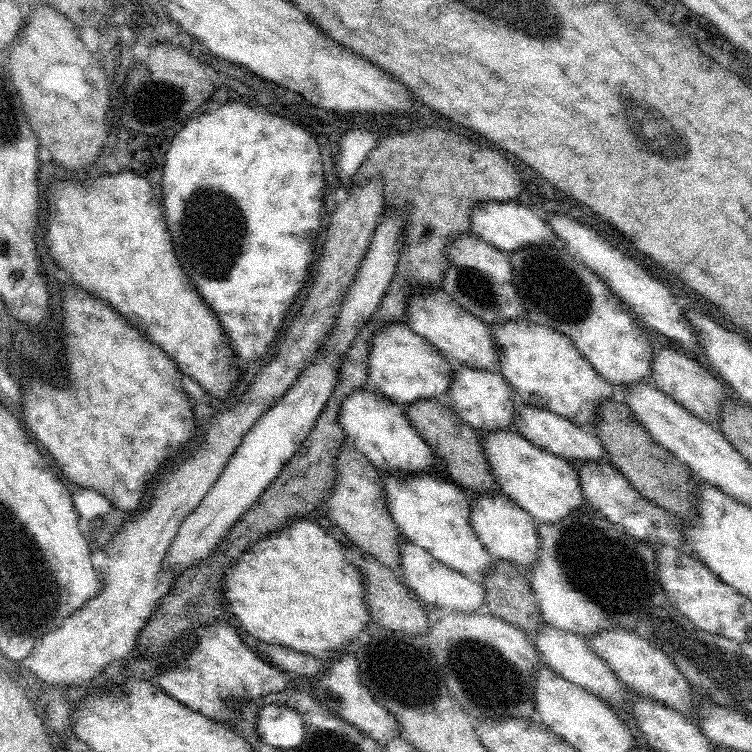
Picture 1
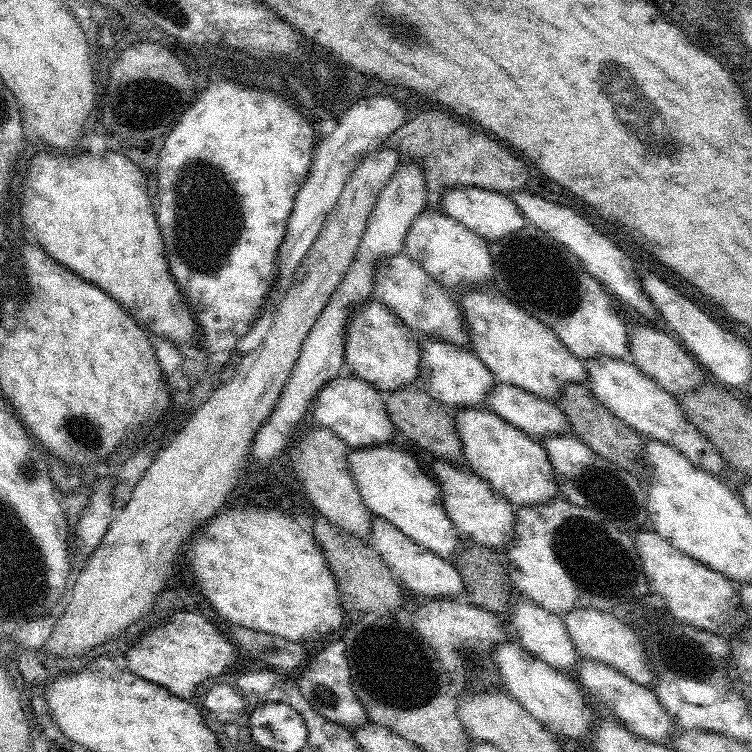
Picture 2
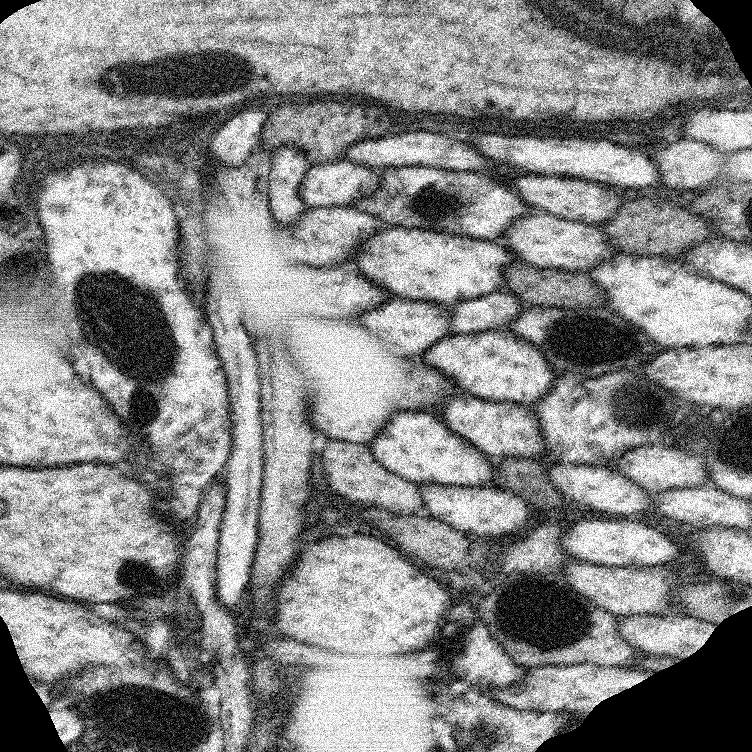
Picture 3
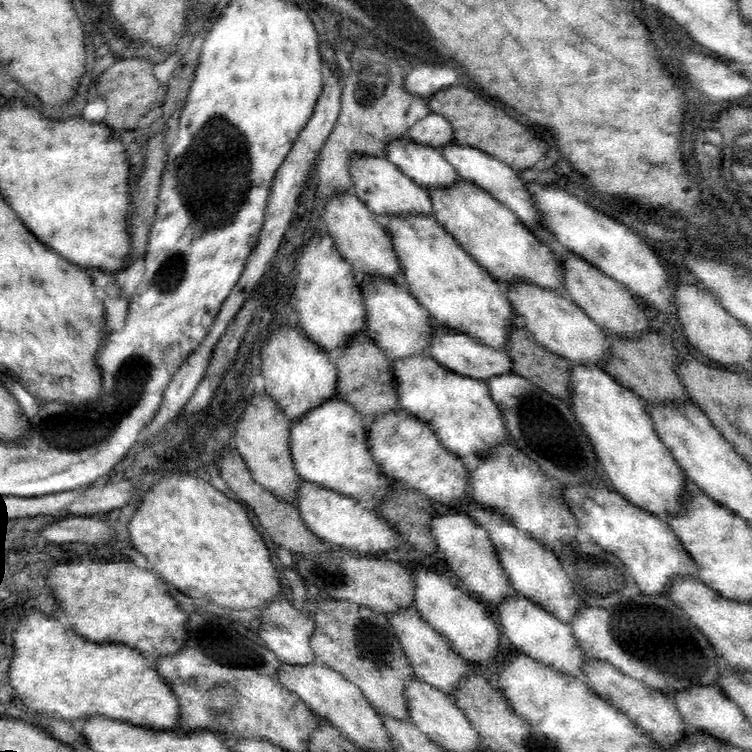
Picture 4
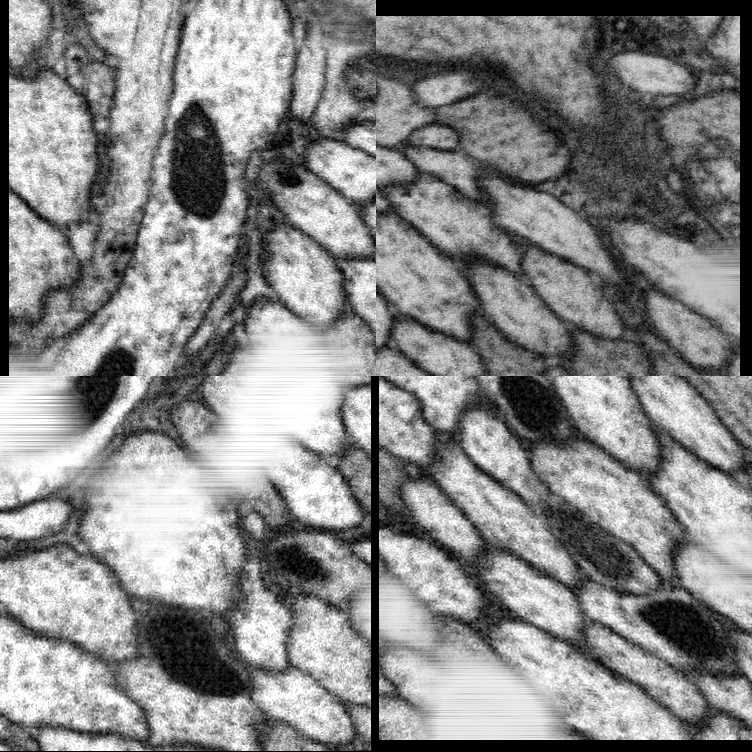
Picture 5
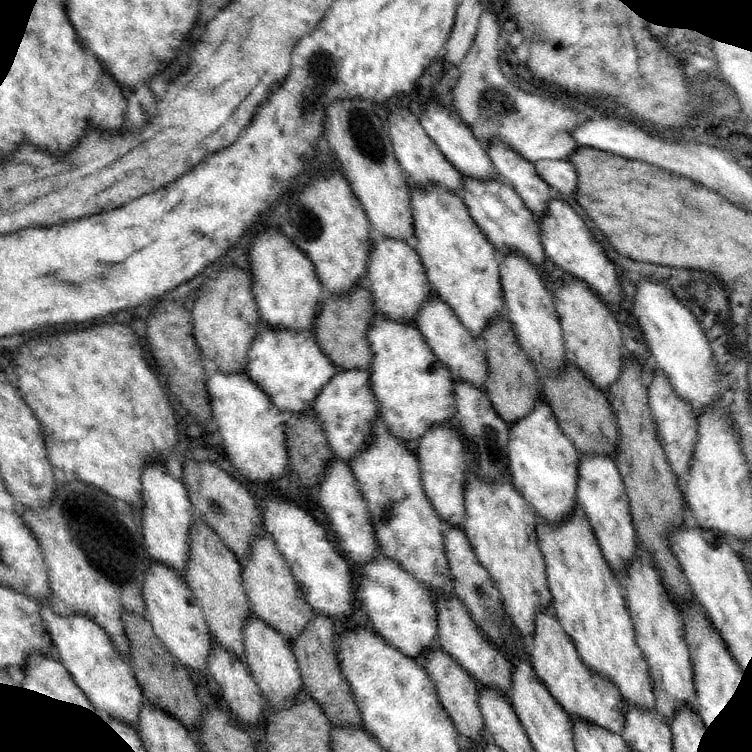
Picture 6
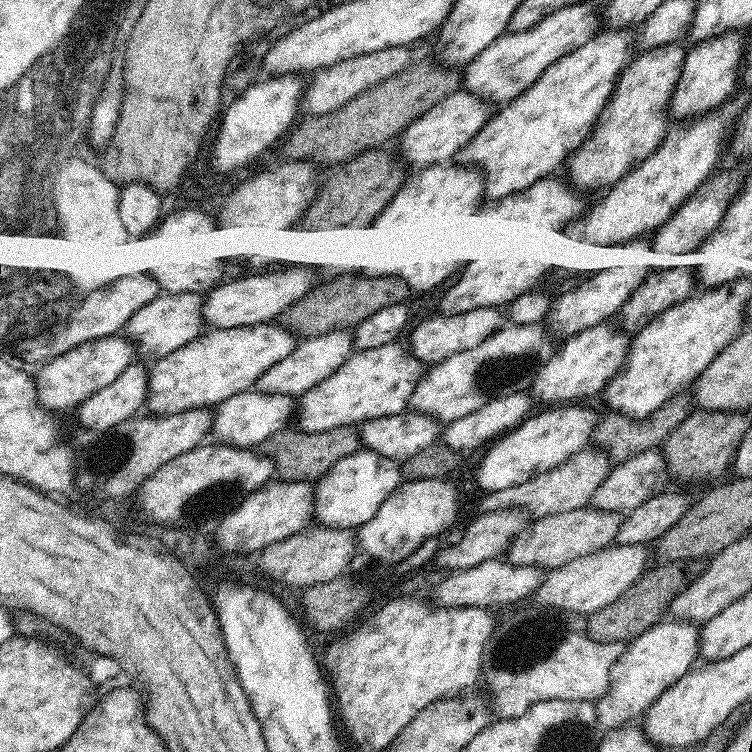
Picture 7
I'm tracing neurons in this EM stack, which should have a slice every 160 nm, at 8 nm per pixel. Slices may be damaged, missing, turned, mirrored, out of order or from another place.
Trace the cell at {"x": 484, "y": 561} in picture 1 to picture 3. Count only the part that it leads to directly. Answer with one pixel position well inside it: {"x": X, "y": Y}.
{"x": 418, "y": 446}

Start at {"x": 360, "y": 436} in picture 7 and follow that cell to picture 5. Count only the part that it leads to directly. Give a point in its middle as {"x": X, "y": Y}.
{"x": 390, "y": 416}

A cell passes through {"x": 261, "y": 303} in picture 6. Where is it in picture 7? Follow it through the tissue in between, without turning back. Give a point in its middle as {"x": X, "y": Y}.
{"x": 275, "y": 511}

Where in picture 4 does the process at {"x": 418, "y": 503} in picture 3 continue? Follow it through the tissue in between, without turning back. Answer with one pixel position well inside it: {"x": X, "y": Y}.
{"x": 262, "y": 438}

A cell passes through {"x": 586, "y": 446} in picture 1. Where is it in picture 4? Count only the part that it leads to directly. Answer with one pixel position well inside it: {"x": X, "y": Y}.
{"x": 462, "y": 354}

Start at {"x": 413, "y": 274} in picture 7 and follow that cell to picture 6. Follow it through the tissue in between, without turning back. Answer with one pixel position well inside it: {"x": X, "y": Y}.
{"x": 545, "y": 465}

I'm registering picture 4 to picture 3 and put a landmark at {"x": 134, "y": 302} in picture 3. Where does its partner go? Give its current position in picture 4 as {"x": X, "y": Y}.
{"x": 239, "y": 172}

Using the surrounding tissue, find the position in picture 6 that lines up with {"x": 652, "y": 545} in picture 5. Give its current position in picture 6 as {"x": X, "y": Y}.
{"x": 537, "y": 633}

